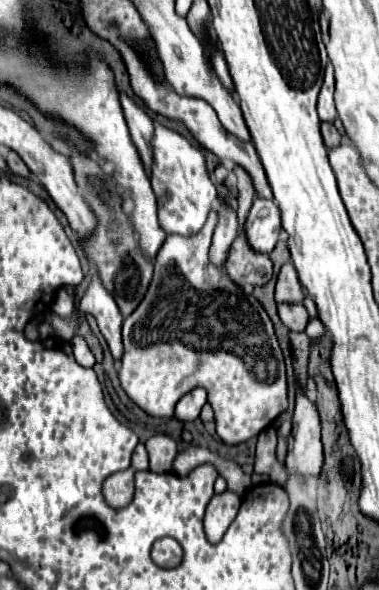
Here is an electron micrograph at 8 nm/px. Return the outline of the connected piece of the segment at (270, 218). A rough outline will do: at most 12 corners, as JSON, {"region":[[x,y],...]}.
{"region":[[257,197],[245,233],[251,247],[271,253],[281,215],[273,201]]}

